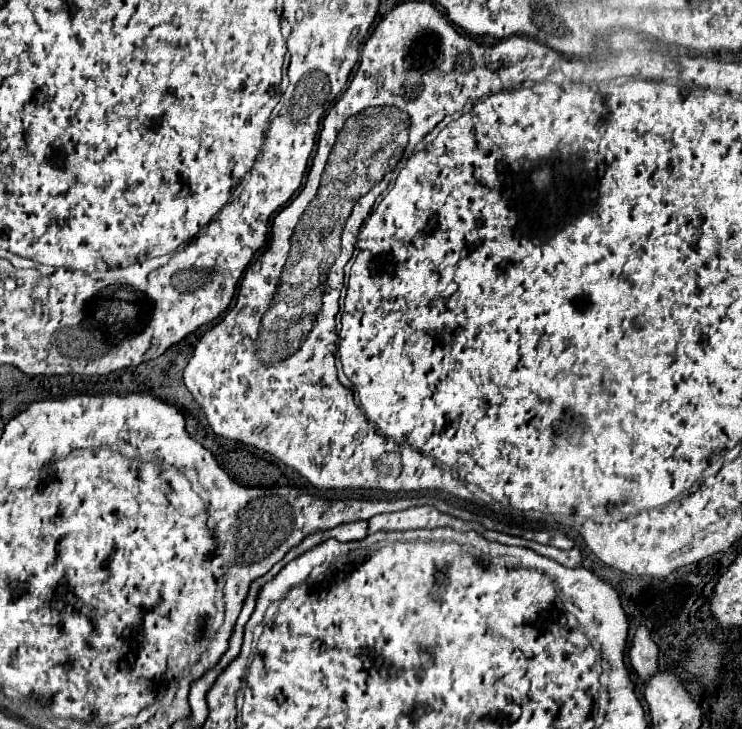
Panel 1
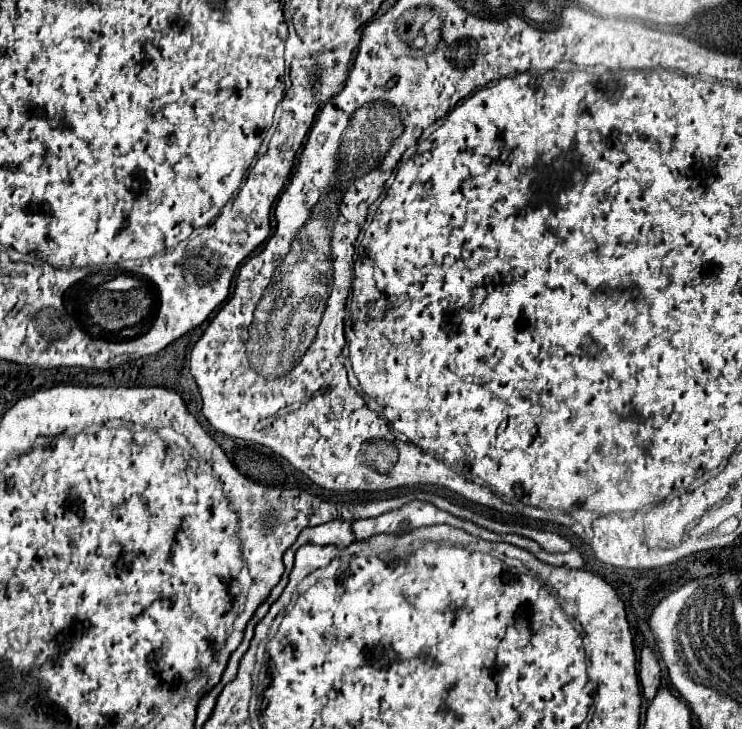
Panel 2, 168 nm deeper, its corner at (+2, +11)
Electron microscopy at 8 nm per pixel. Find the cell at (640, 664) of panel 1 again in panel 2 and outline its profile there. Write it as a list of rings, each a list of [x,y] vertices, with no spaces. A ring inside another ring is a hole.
[[[647,646],[641,650],[641,658],[639,658],[639,678],[643,686],[643,696],[647,698],[647,702],[651,702],[661,686],[661,668],[657,664],[655,654]]]

